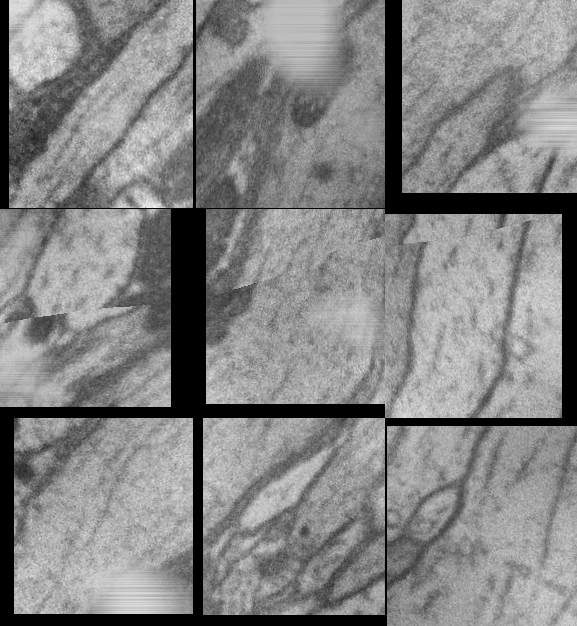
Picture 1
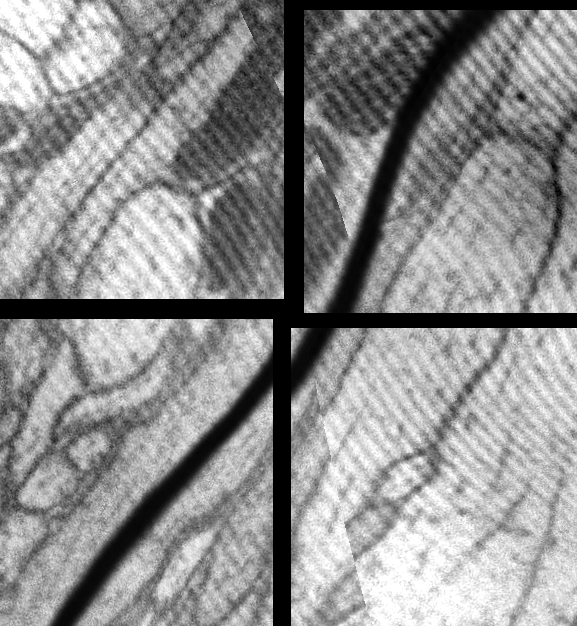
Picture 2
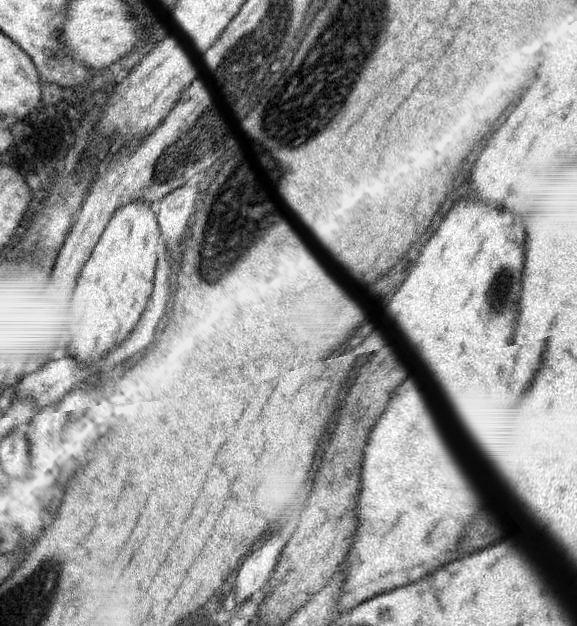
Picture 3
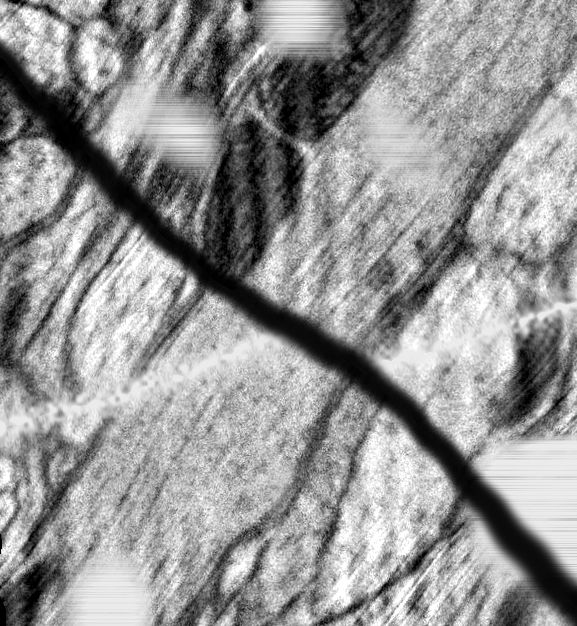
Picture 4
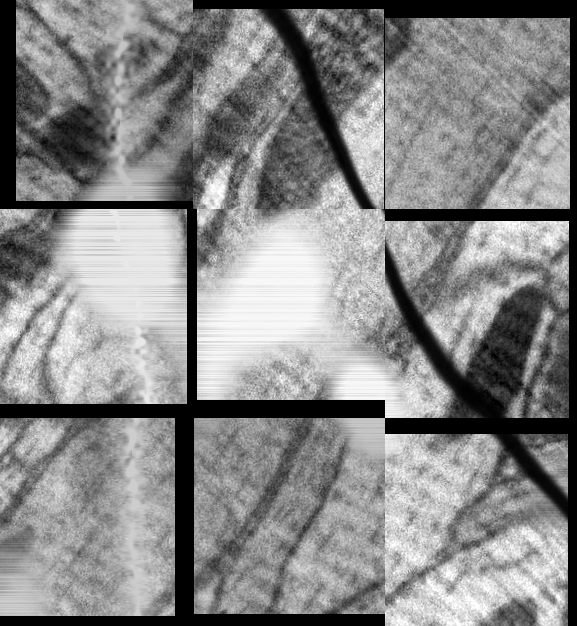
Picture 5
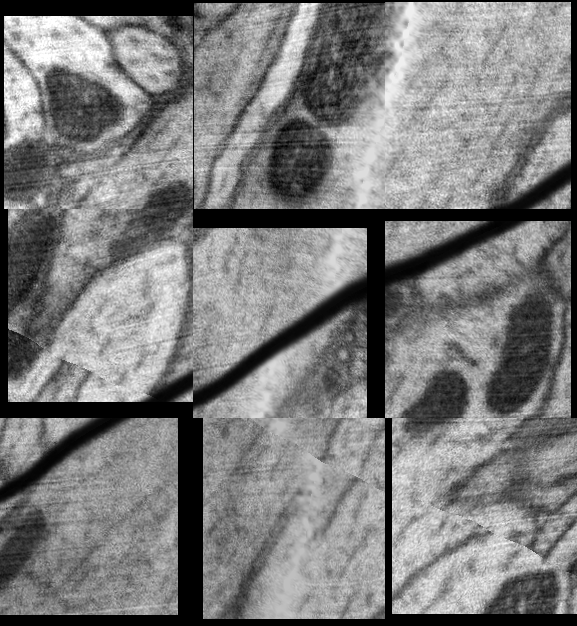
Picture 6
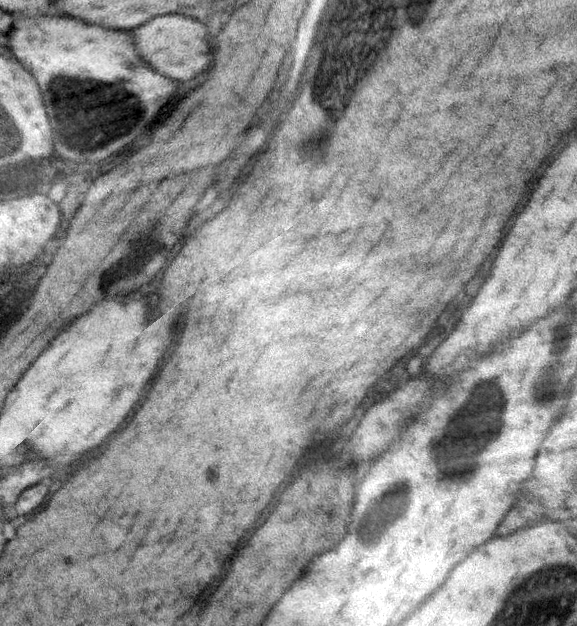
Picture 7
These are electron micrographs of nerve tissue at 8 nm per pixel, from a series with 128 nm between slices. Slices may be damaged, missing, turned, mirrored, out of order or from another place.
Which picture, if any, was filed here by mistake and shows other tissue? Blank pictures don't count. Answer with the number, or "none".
none

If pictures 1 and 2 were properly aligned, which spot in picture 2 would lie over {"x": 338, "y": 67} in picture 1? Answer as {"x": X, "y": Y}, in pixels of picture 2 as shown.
{"x": 399, "y": 78}

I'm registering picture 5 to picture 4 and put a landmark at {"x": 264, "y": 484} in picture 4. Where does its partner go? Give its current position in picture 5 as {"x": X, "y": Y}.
{"x": 243, "y": 487}

